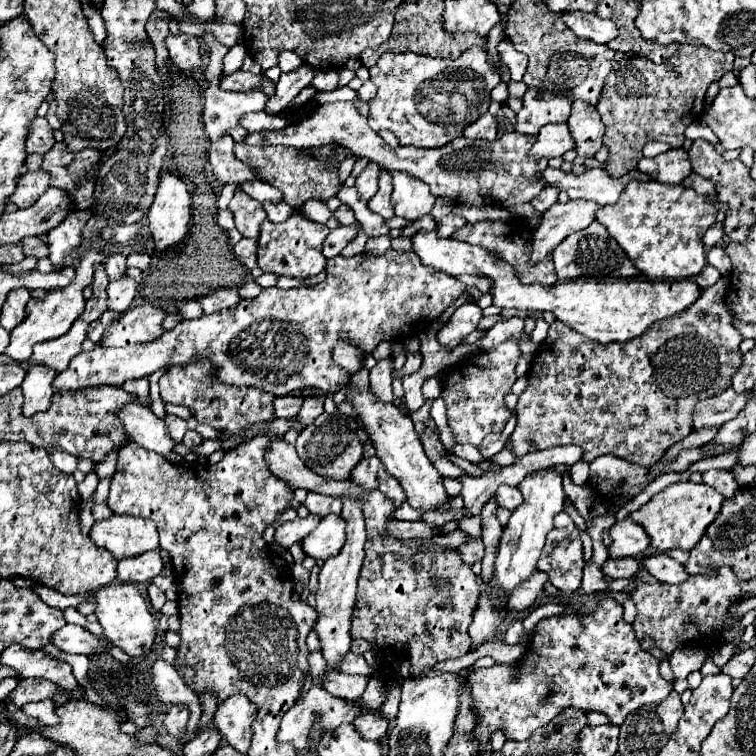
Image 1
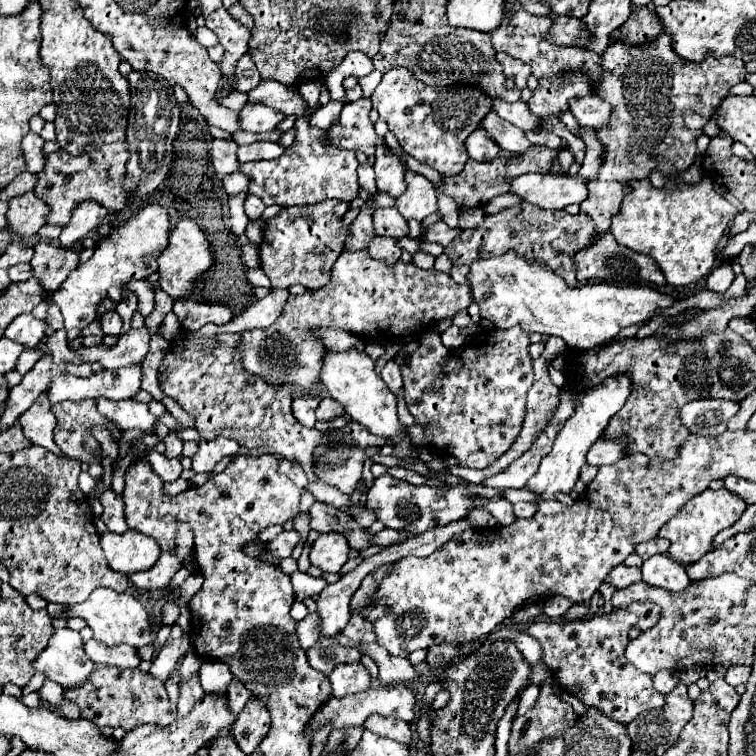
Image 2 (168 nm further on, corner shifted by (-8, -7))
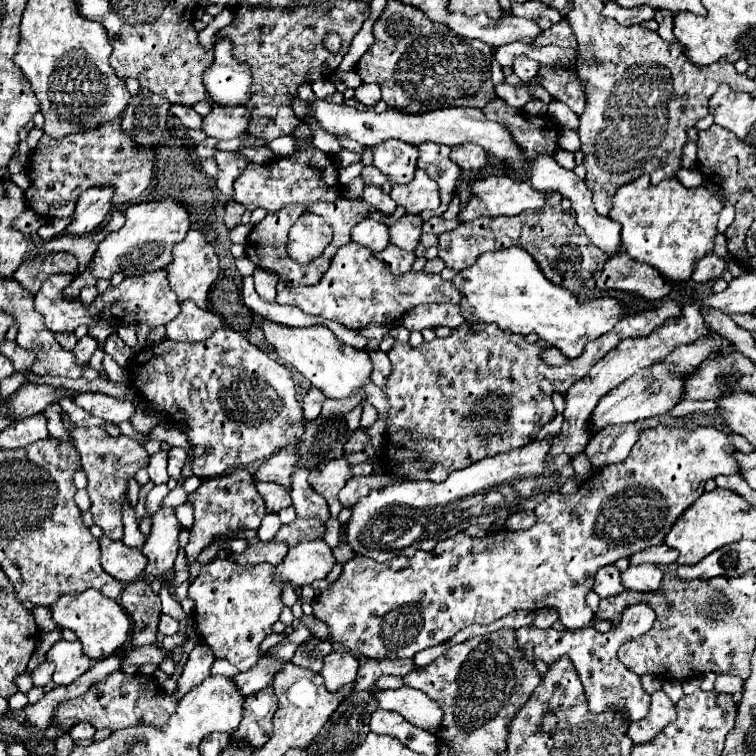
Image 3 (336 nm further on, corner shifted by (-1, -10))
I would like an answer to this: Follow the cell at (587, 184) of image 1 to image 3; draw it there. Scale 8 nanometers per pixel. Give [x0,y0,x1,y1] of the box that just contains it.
[458,176,546,222]

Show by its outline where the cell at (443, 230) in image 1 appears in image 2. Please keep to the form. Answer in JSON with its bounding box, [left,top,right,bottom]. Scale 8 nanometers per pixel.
[421,221,461,247]

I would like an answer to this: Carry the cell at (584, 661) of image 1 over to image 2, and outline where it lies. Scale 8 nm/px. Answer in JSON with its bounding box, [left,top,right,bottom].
[527,603,665,723]

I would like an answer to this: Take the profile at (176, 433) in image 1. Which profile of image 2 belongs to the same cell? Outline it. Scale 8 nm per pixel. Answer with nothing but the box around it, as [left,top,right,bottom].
[165,431,183,457]

